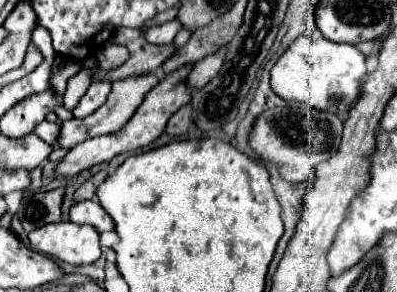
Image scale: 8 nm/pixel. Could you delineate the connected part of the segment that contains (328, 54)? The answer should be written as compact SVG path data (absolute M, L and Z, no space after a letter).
M318 29L298 37L290 43L284 55L270 71L272 89L284 101L298 101L318 111L346 113L360 97L360 87L366 77L366 55L348 43L332 43L322 37Z

